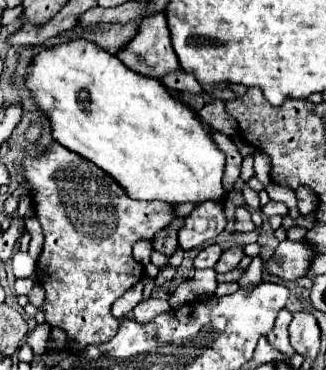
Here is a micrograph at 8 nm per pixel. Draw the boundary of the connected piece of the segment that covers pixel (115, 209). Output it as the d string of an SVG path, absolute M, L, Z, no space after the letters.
M57 142L49 146L43 156L27 158L21 166L25 170L25 180L33 190L31 198L35 202L35 216L41 222L45 238L43 252L37 258L35 270L37 282L45 290L45 302L41 306L45 320L47 324L61 328L69 336L69 340L73 342L73 348L69 352L73 354L91 344L99 346L103 342L109 342L119 328L119 320L111 314L113 302L131 286L135 286L141 276L145 276L145 266L133 258L131 248L141 238L151 240L155 232L175 220L173 206L165 202L131 200L113 178L99 170L99 166L93 166L93 162L77 156L75 152L69 152Z

